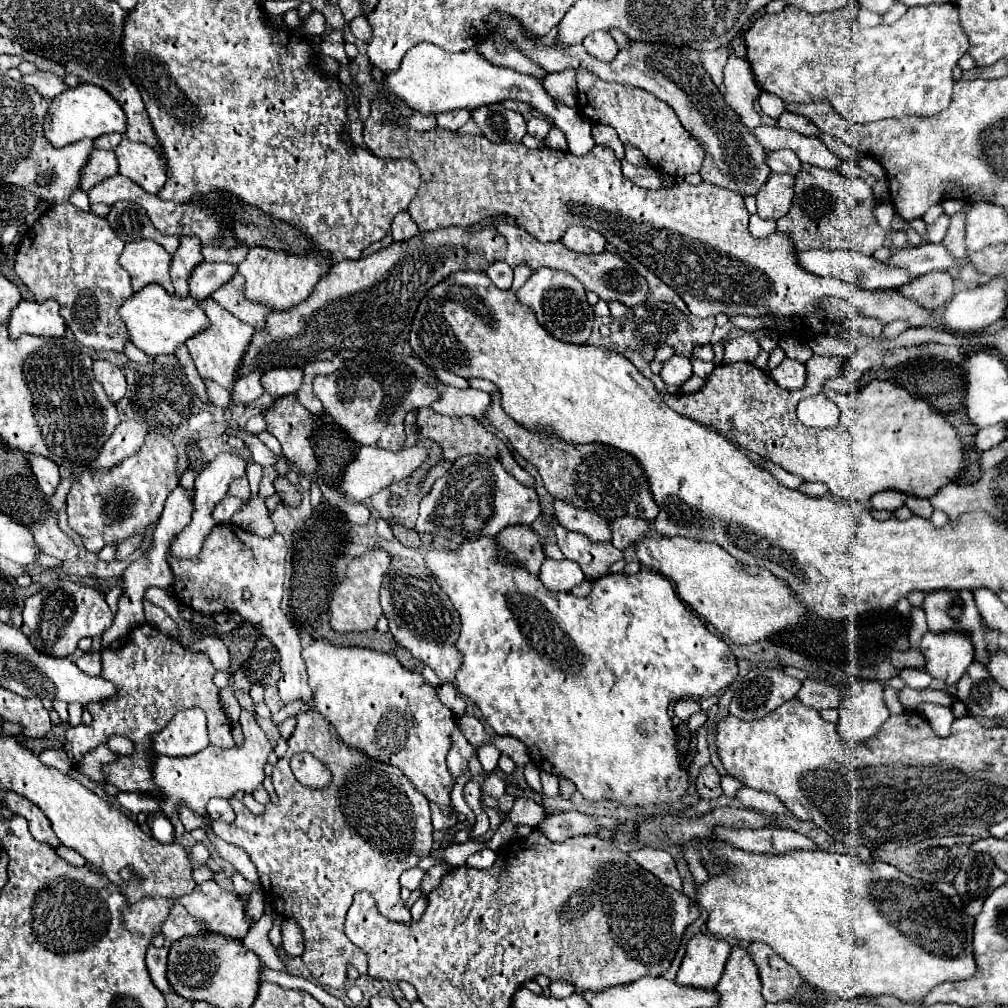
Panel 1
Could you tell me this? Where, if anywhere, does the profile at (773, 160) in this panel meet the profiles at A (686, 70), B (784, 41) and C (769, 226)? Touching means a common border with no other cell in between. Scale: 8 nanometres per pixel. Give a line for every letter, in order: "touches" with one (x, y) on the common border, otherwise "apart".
A: touches (765, 163)
B: apart
C: apart

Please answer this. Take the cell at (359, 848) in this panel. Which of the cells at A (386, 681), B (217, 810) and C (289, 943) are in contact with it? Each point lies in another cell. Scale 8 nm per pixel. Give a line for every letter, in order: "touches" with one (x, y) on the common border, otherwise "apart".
A: touches (364, 754)
B: touches (226, 822)
C: touches (300, 931)

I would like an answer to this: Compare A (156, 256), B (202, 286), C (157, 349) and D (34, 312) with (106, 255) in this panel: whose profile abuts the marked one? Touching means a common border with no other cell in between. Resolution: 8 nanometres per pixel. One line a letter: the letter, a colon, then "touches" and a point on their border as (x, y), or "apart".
A: touches (125, 269)
B: apart
C: touches (119, 314)
D: touches (57, 304)

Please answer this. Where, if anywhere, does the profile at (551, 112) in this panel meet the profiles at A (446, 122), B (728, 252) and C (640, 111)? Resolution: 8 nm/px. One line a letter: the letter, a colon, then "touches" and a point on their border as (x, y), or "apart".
A: touches (452, 110)
B: touches (581, 155)
C: touches (584, 114)

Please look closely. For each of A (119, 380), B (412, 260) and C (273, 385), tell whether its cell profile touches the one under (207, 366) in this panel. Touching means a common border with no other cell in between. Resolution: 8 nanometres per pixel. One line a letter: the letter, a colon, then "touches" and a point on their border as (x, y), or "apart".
A: apart
B: touches (244, 354)
C: apart

